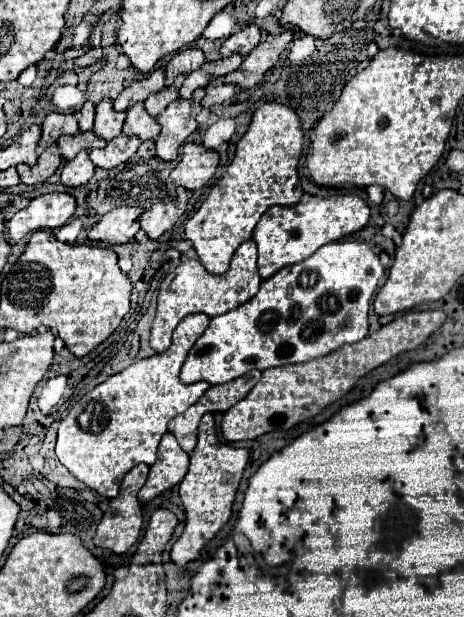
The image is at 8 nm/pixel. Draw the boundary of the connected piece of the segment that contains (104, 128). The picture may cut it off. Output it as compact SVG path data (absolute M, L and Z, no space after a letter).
M104 98L104 100L96 106L94 132L96 132L100 138L104 138L104 140L112 140L112 138L120 136L124 118L126 118L126 112L116 112L116 110L112 108L112 100Z

